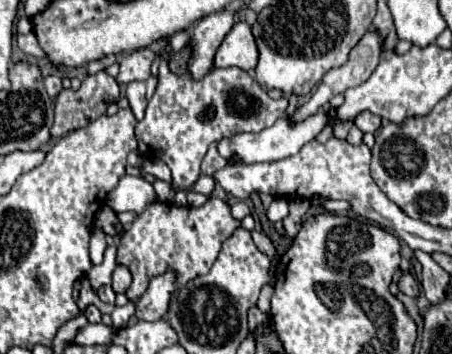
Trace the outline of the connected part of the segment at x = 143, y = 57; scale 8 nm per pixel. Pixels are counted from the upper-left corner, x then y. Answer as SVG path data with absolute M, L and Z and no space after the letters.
M150 48L124 54L120 58L120 74L116 76L118 84L128 84L132 80L150 78L150 66L152 66L154 58L156 58L156 54Z

